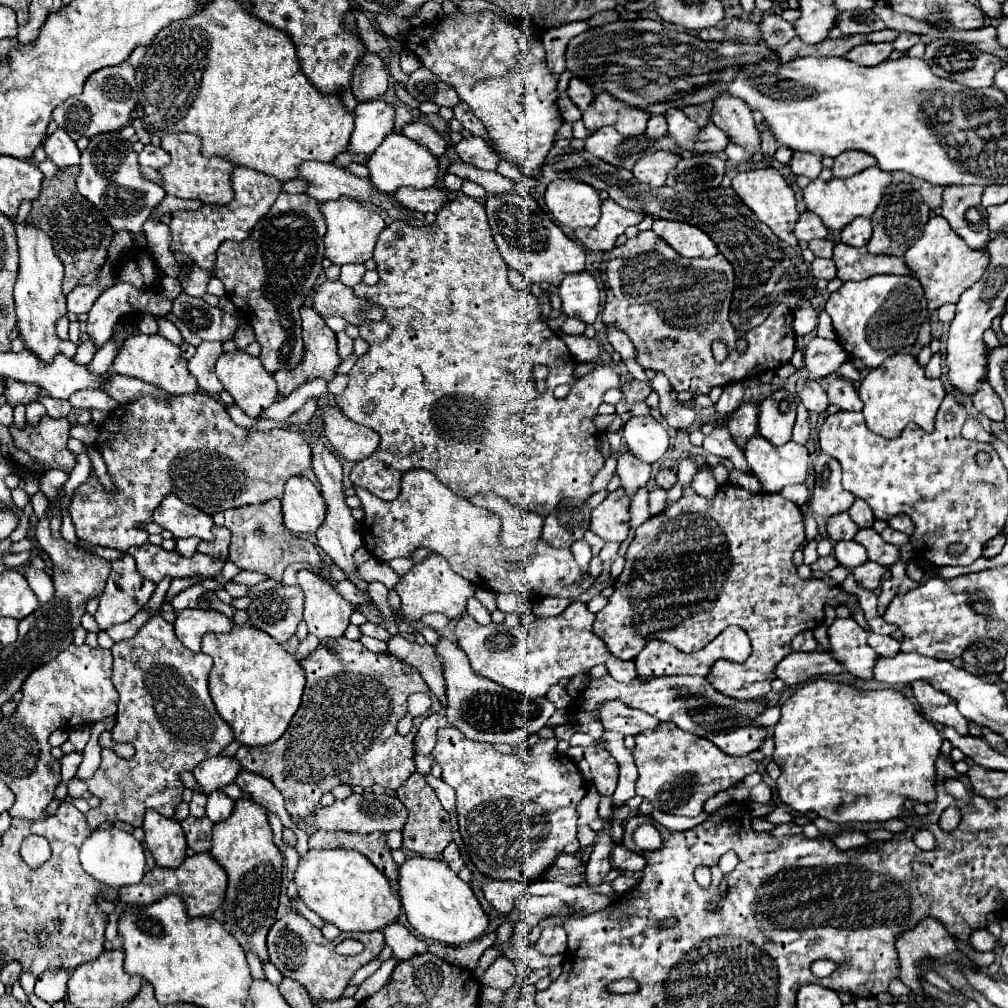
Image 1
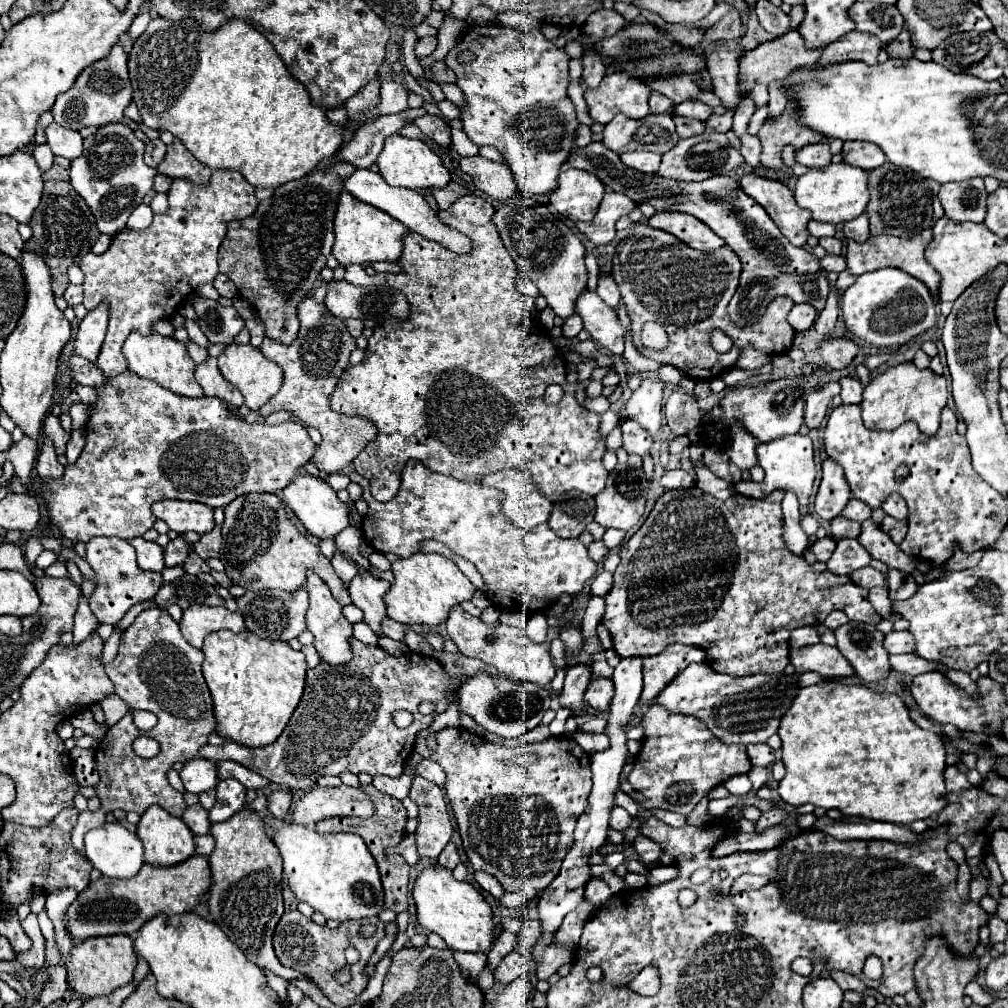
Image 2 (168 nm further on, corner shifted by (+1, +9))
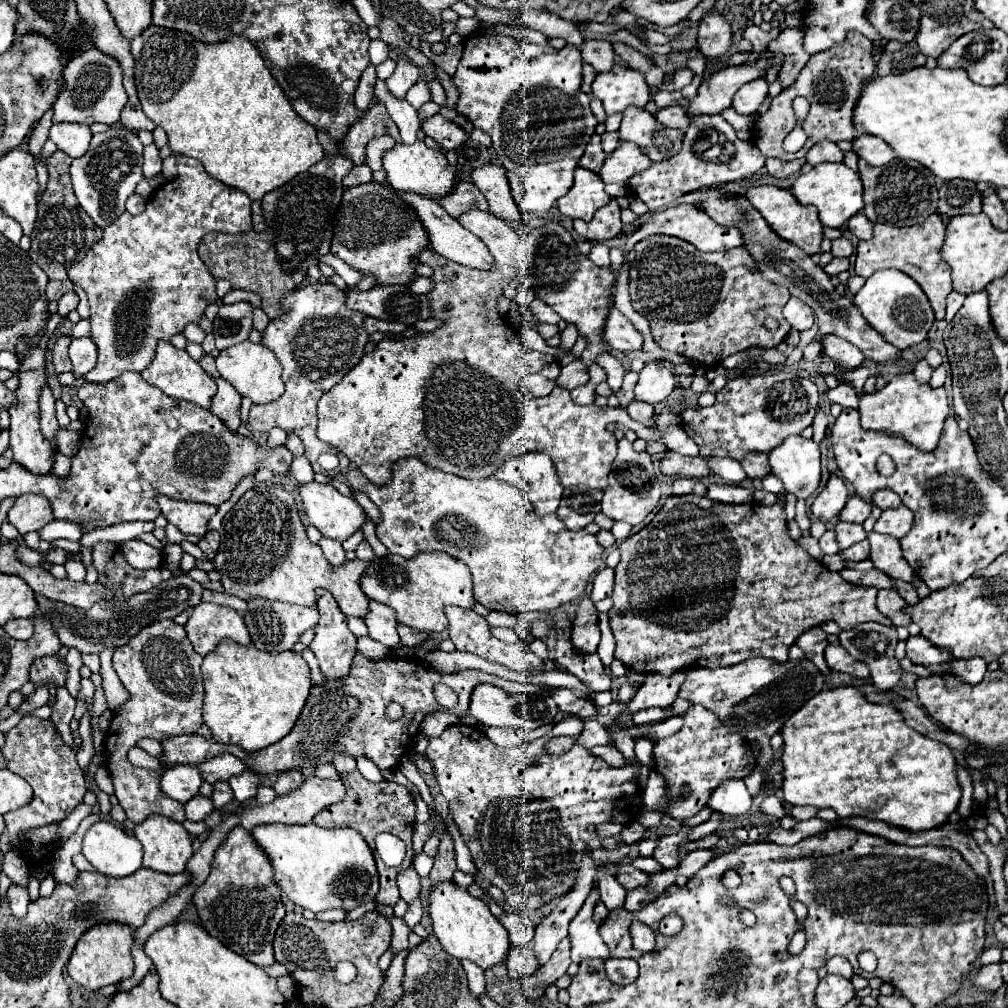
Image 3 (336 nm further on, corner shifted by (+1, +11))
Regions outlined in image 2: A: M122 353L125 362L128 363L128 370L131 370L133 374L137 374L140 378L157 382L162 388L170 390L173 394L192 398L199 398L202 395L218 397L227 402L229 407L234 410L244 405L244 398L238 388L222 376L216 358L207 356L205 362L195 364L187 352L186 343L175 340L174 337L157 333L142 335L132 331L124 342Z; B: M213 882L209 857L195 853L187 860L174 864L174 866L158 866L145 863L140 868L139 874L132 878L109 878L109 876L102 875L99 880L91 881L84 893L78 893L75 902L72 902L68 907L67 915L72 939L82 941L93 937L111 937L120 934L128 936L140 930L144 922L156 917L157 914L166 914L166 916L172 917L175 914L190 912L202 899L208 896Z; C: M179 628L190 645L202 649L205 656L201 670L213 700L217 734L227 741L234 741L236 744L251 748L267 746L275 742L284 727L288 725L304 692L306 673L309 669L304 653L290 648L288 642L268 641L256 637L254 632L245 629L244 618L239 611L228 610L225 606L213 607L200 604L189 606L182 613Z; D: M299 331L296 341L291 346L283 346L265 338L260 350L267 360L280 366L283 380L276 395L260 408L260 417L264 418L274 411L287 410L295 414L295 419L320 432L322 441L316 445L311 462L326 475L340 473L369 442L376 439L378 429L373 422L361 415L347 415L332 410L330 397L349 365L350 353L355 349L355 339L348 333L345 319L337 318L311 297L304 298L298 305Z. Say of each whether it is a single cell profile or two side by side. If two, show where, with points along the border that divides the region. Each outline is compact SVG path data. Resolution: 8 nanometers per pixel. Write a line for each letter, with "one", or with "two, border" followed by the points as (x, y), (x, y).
A: two, border (196, 364), (193, 367), (193, 375), (204, 394)
B: one
C: two, border (245, 629), (237, 632), (225, 628), (214, 630), (203, 638), (202, 648)
D: one

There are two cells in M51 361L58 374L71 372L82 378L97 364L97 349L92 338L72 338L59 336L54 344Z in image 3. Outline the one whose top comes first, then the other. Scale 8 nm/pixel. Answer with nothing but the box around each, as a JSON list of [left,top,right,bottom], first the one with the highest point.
[[51,336,73,374],[69,338,97,379]]

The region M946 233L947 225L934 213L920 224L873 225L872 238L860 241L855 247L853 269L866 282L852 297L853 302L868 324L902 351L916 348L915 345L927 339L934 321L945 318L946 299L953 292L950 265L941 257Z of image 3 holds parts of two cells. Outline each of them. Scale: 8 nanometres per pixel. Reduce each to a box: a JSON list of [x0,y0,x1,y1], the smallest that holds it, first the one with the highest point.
[[853,213,953,320],[852,269,935,351]]

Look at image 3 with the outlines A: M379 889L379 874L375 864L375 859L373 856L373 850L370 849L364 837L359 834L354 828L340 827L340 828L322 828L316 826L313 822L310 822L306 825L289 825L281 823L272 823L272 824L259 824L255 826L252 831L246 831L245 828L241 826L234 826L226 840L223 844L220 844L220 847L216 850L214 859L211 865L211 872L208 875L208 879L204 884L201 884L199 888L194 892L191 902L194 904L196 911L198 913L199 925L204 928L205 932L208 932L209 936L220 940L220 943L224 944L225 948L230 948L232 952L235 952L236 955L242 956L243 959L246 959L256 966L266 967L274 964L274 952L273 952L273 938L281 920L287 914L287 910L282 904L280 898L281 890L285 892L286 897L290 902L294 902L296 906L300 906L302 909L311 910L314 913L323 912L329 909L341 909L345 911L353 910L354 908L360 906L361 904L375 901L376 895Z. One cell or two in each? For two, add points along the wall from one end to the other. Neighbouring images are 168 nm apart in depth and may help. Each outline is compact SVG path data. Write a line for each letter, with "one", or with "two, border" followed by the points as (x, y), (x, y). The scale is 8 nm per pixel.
A: two, border (251, 831), (251, 838), (262, 850), (271, 865), (273, 872), (272, 880), (281, 889)

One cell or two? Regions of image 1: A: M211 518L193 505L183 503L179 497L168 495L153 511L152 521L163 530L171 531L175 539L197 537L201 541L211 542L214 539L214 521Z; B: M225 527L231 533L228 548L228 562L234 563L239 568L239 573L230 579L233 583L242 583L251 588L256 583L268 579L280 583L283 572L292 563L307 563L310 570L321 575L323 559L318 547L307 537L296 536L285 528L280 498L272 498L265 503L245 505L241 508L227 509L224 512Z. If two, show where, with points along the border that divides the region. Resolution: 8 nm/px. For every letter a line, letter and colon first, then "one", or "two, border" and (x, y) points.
A: one
B: two, border (240, 570), (256, 570), (266, 577)

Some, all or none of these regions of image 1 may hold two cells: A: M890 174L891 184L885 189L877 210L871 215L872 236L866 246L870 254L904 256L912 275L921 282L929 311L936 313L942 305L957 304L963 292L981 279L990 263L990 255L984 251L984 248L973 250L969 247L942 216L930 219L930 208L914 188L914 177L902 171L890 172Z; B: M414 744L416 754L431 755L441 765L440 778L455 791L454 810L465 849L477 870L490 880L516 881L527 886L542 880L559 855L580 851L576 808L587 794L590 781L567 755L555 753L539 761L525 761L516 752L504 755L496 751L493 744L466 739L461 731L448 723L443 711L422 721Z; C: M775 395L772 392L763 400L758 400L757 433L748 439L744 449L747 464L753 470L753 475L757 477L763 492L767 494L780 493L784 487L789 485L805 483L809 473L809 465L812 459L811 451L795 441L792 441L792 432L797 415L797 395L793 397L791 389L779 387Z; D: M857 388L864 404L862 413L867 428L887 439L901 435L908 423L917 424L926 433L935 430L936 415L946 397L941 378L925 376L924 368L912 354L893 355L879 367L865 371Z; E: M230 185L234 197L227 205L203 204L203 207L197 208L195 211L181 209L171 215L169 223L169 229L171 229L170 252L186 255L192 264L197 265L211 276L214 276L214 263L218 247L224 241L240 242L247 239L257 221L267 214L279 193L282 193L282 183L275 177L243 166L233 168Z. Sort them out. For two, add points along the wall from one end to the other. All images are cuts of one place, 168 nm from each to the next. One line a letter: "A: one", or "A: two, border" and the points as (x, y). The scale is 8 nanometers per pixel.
A: two, border (929, 217), (923, 233), (904, 255)
B: two, border (452, 726), (442, 727), (435, 733), (435, 744), (430, 754)
C: two, border (758, 436), (762, 436), (777, 446), (791, 440)
D: one
E: one

